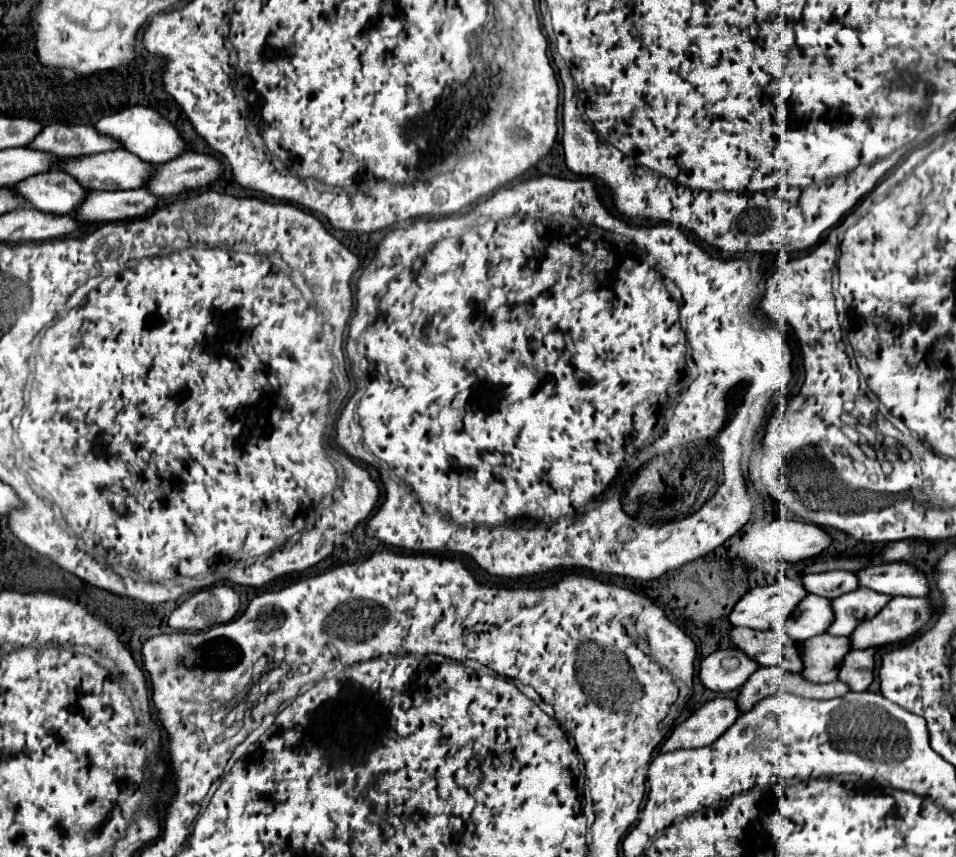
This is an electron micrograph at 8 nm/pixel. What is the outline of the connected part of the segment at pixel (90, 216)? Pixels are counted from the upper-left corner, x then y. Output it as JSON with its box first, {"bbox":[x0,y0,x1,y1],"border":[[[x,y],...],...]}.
{"bbox":[74,187,160,223],"border":[[[144,187],[130,191],[90,191],[78,211],[74,211],[74,217],[90,223],[126,221],[154,211],[158,203],[160,197],[148,195]]]}

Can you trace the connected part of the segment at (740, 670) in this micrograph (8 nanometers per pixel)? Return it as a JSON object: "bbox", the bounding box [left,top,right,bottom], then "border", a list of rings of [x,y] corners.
{"bbox":[700,649,758,693],"border":[[[740,649],[714,651],[700,663],[700,681],[712,691],[726,693],[740,689],[756,669],[758,663]]]}

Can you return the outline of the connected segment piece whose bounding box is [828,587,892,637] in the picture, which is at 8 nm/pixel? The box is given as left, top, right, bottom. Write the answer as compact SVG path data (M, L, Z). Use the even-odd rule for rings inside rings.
M860 587L852 593L846 593L832 601L834 607L834 623L830 625L830 635L850 635L856 629L860 619L870 619L878 615L882 607L890 601L890 595L878 595L876 591L868 591L868 587Z

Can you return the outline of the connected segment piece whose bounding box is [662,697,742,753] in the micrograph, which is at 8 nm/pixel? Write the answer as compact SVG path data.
M718 697L704 703L692 717L680 723L662 745L662 753L676 749L696 749L714 743L740 717L734 699Z

